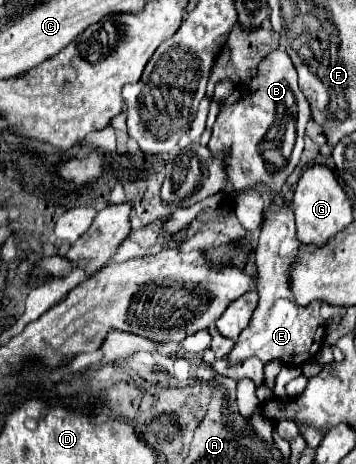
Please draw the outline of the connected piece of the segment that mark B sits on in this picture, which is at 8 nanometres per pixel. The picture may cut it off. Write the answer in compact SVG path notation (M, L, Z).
M276 49L260 63L256 77L238 85L234 93L220 103L208 149L224 161L226 175L236 189L262 183L270 193L280 193L286 177L300 161L308 121L310 107L298 87L296 67L284 49Z

